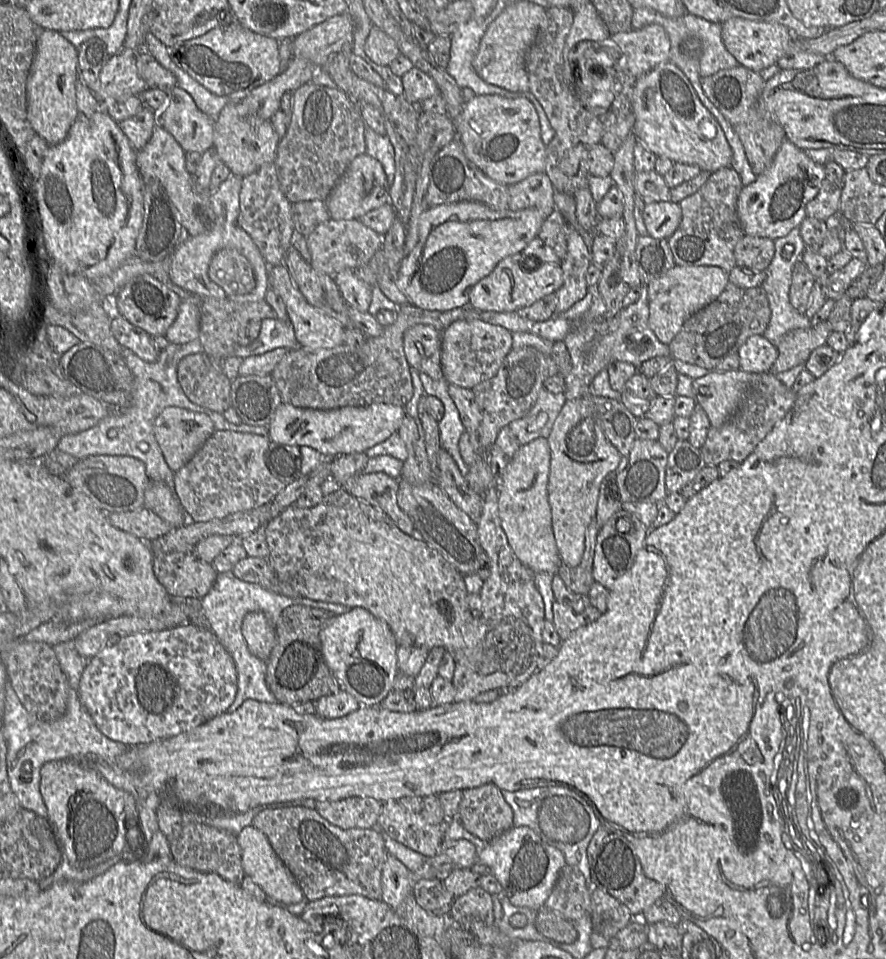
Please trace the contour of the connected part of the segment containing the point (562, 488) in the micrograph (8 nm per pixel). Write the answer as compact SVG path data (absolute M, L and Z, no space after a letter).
M588 396L565 402L547 440L551 453L548 500L552 529L562 563L575 567L581 562L586 531L596 515L601 482L618 469L622 455L605 436Z

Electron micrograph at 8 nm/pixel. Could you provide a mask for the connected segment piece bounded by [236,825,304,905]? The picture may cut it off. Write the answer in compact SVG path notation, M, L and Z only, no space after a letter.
M252 825L244 827L236 836L241 850L242 867L246 875L250 876L277 904L295 904L304 899L304 894L288 868L273 850L266 835Z

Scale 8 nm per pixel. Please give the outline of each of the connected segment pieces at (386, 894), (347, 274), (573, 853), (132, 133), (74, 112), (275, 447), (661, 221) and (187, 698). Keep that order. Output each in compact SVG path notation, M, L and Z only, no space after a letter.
M387 855L382 870L382 897L380 900L395 909L413 892L417 879L419 879L417 875L397 858Z
M345 269L333 276L345 301L360 312L368 312L372 287L360 279L355 270Z
M537 787L502 792L513 810L514 826L531 828L542 840L563 852L566 865L578 867L589 884L587 847L593 835L602 827L591 805L581 795L563 787Z
M145 107L134 117L119 122L131 146L139 151L150 140L154 128L158 125L158 113Z
M41 30L26 84L27 118L36 134L49 145L65 140L79 114L76 105L78 78L78 49L60 32Z
M271 441L266 452L266 458L271 467L272 475L286 485L301 478L300 447Z
M673 201L647 202L642 210L648 236L656 239L668 239L678 228L682 210Z
M191 623L116 640L87 660L79 698L109 739L142 745L189 732L227 712L238 687L231 654L210 630Z

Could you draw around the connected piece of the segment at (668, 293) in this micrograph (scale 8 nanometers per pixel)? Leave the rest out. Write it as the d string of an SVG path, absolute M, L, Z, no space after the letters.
M675 265L662 276L646 281L649 306L648 327L657 339L669 344L681 330L684 322L695 312L716 299L729 283L729 273L714 266Z

